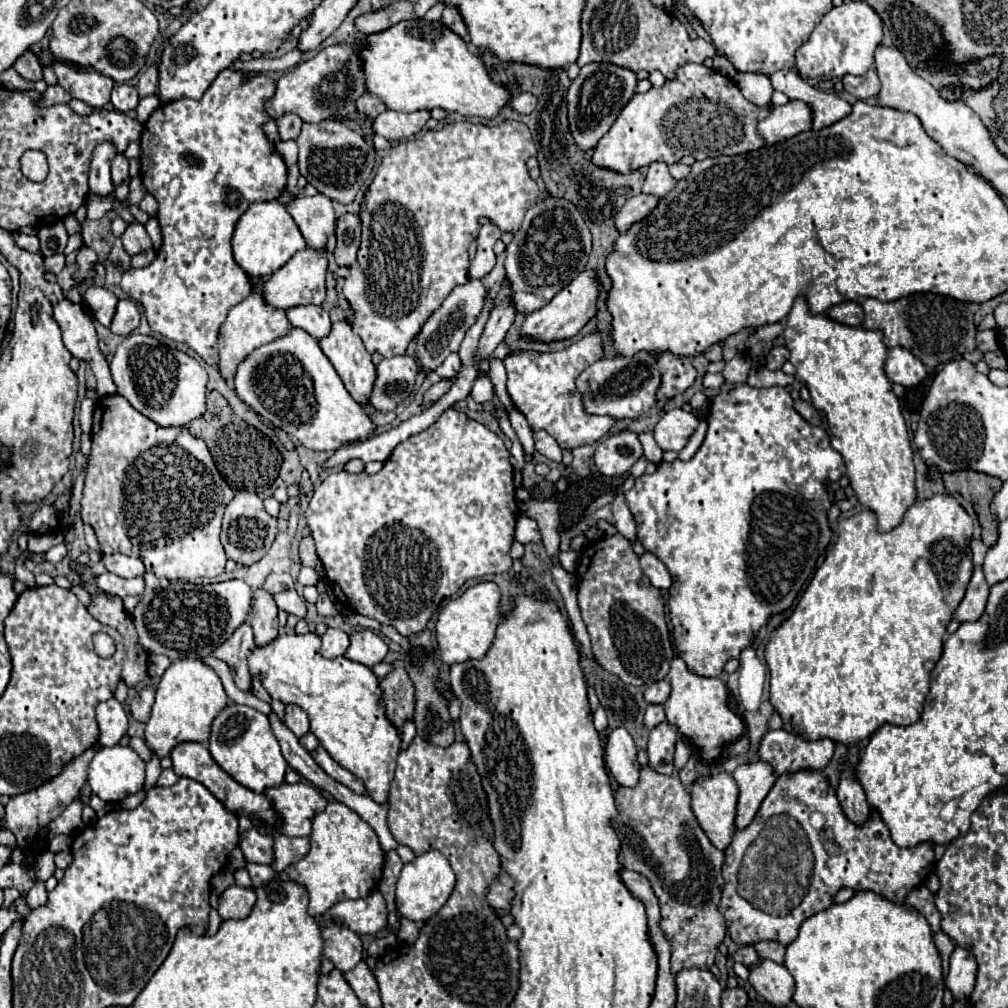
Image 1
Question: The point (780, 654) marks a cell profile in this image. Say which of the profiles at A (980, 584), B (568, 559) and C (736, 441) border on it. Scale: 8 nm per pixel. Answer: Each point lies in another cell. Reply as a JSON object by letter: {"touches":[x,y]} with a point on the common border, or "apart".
{"A":{"touches":[965,592]},"B":"apart","C":{"touches":[816,567]}}

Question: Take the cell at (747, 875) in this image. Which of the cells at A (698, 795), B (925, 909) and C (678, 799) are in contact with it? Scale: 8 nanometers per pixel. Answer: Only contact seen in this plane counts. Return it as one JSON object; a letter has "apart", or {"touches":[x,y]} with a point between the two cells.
{"A":{"touches":[730,841]},"B":{"touches":[911,890]},"C":{"touches":[721,893]}}

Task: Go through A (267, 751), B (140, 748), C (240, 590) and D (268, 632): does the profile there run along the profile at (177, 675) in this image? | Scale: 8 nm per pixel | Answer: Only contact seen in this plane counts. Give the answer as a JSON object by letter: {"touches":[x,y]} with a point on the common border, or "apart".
{"A":{"touches":[213,720]},"B":{"touches":[147,745]},"C":{"touches":[185,658]},"D":"apart"}

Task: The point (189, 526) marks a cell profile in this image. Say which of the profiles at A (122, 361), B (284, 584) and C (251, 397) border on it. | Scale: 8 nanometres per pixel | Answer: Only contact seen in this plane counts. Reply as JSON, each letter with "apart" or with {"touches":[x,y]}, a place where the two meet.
{"A":{"touches":[147,416]},"B":"apart","C":"apart"}

